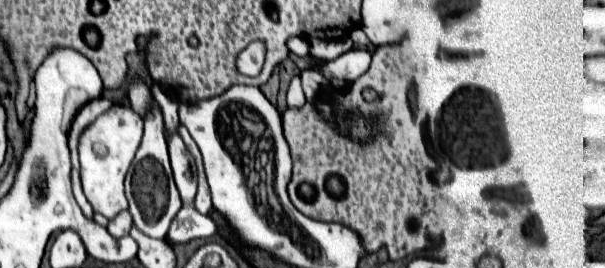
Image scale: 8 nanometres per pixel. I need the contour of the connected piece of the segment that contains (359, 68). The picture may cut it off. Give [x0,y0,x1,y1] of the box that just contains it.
[319,49,370,83]

